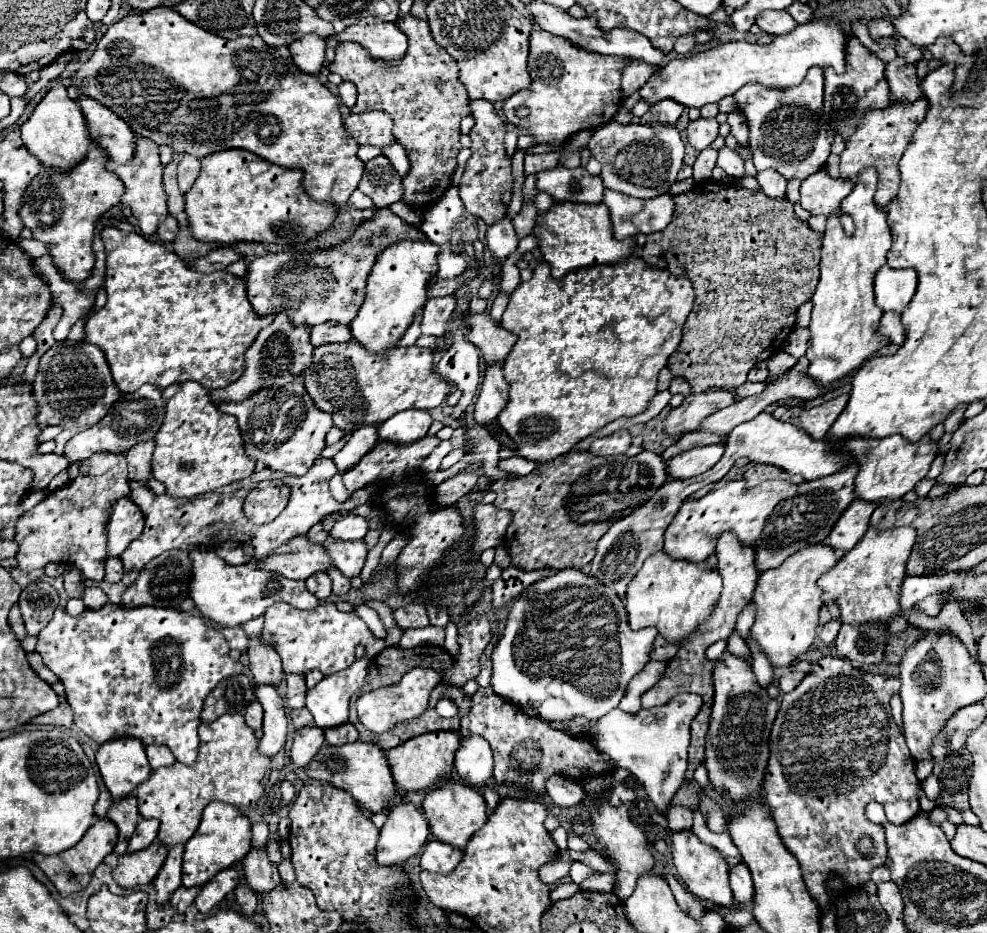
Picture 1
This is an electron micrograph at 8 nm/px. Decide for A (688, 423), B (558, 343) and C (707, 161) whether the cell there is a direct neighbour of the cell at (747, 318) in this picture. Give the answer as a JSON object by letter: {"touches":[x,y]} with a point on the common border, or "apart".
{"A":{"touches":[711,389]},"B":{"touches":[692,302]},"C":{"touches":[703,180]}}

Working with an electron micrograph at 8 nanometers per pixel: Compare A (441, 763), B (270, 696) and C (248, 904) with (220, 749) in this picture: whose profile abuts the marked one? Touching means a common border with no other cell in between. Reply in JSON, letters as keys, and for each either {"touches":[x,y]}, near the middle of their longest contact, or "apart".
{"A":"apart","B":{"touches":[260,752]},"C":"apart"}

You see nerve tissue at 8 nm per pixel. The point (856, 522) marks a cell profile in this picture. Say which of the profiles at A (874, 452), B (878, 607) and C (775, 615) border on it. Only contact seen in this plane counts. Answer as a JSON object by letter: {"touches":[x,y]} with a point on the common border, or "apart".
{"A":{"touches":[866,501]},"B":{"touches":[857,543]},"C":{"touches":[832,548]}}

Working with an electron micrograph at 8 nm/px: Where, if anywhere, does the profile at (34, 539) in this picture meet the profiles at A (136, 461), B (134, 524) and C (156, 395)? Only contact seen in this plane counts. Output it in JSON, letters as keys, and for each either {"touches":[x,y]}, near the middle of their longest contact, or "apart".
{"A":{"touches":[127,467]},"B":{"touches":[108,522]},"C":{"touches":[104,451]}}

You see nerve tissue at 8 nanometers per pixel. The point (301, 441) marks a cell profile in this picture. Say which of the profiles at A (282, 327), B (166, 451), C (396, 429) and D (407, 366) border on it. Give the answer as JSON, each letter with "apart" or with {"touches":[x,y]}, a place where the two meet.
{"A":{"touches":[260,390]},"B":{"touches":[240,432]},"C":"apart","D":{"touches":[314,402]}}

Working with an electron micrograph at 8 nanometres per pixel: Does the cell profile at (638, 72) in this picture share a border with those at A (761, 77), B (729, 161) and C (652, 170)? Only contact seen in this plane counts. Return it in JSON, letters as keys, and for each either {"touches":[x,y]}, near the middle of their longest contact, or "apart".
{"A":{"touches":[647,79]},"B":"apart","C":"apart"}

